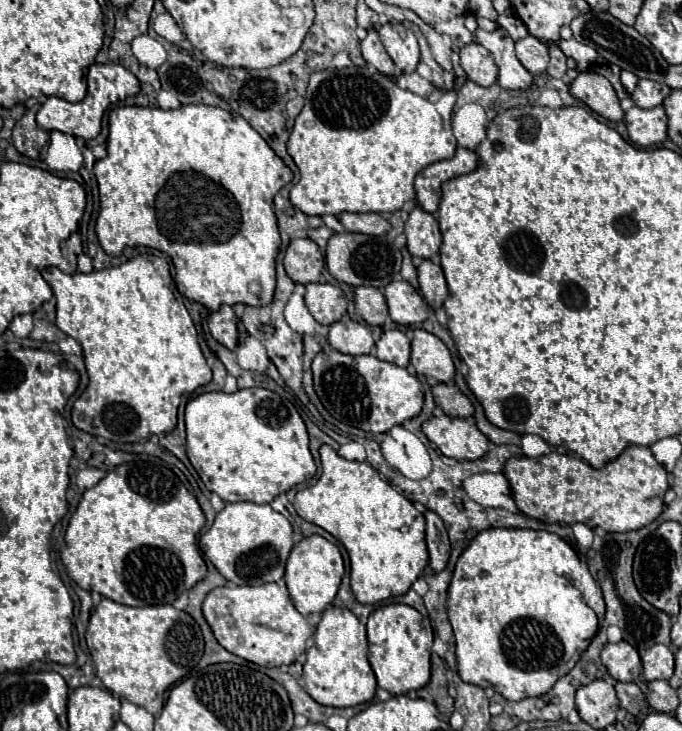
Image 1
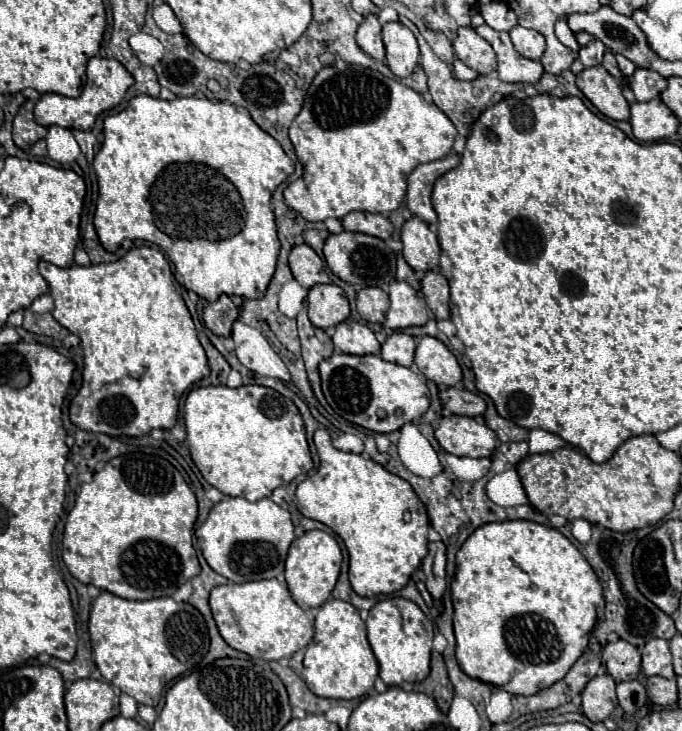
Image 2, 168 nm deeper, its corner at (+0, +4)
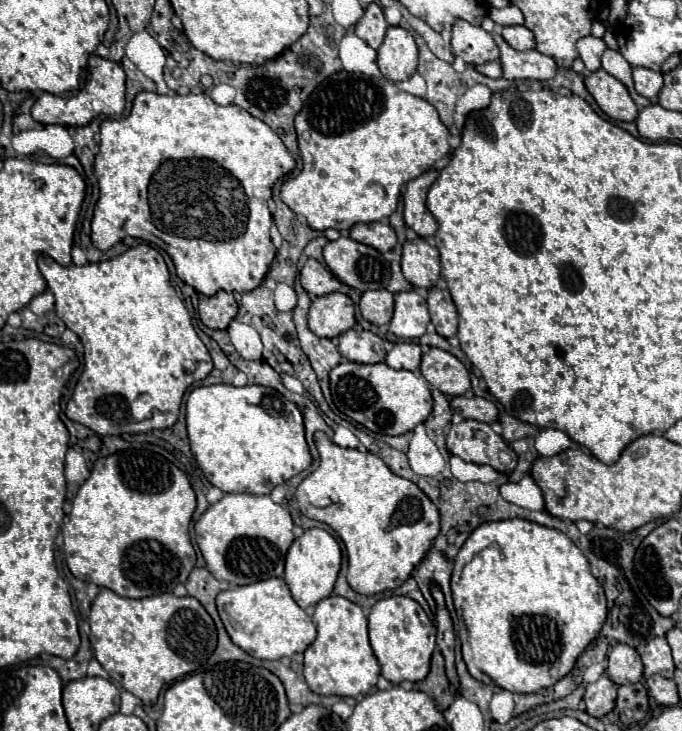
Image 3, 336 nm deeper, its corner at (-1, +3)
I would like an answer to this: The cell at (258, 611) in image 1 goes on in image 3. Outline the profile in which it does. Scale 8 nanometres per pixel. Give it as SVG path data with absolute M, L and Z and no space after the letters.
M268 578L248 586L234 586L216 598L220 618L236 646L260 660L280 660L304 652L316 638L312 618L294 602L282 578Z

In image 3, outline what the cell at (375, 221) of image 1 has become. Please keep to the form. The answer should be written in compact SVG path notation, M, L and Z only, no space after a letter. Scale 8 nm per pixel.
M370 222L370 224L354 224L350 230L350 238L356 242L362 242L366 246L372 246L380 250L382 254L392 250L396 246L396 232L392 226L382 222Z

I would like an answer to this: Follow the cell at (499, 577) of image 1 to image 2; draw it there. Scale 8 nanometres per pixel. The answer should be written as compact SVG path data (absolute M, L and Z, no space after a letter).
M501 521L501 523L485 523L481 527L477 527L467 541L461 545L461 549L457 551L457 573L455 579L451 583L451 601L453 601L453 627L455 627L455 637L457 637L457 647L455 647L455 655L459 661L459 667L463 669L463 673L467 673L473 679L503 687L507 693L513 695L535 695L541 689L551 687L553 683L557 683L559 679L565 677L565 673L571 669L571 665L581 657L581 653L585 651L587 643L589 643L589 635L591 629L595 627L597 621L602 621L605 608L605 600L603 590L597 575L593 573L591 565L587 563L587 559L581 555L581 551L565 537L561 535L557 529L533 523L533 521Z

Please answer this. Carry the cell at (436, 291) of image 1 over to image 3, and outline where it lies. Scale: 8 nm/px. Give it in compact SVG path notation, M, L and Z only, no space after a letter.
M430 288L428 290L428 310L432 314L432 324L436 332L444 338L452 338L458 332L458 312L448 290Z

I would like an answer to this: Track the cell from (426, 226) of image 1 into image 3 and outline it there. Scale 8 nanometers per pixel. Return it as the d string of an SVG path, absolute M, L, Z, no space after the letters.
M424 238L404 244L402 274L414 288L434 288L440 278L440 254Z

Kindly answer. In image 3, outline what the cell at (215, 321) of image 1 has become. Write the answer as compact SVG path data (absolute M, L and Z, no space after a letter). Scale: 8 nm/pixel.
M216 292L214 296L200 296L200 320L208 328L226 330L238 312L238 304L230 292Z

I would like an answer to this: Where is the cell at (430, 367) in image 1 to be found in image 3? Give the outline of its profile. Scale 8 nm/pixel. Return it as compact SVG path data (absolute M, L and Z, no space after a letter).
M430 348L422 356L420 374L446 396L464 396L470 390L470 374L464 364L440 348Z

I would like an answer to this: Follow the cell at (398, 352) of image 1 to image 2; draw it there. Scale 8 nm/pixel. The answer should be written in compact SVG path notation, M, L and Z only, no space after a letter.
M391 333L387 337L387 341L381 345L381 357L385 361L403 365L403 367L411 367L413 363L413 353L415 353L415 339L411 335L405 333Z

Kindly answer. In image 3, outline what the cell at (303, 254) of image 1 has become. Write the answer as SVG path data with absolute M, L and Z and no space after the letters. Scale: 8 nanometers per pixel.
M308 258L300 270L300 284L310 296L332 294L342 288L342 282L330 272L330 268L314 258Z

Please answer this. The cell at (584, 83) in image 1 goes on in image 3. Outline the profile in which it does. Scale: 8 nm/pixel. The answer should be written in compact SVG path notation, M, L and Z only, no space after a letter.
M596 70L584 78L588 92L594 96L604 114L620 122L634 122L638 108L628 94L628 88L610 76L606 70Z

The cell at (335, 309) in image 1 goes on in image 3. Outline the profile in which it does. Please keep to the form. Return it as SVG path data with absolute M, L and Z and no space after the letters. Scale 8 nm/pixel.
M332 292L314 298L308 312L308 326L320 338L336 338L356 324L354 304L346 294Z

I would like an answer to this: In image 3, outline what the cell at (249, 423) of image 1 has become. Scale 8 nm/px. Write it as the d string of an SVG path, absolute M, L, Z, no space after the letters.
M230 384L198 386L186 400L187 435L192 454L202 468L208 482L222 492L250 492L270 494L274 486L284 484L312 464L308 444L304 440L302 414L294 402L284 398L278 390L266 386L236 388Z

